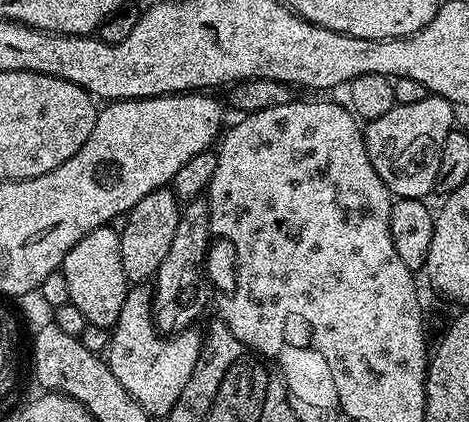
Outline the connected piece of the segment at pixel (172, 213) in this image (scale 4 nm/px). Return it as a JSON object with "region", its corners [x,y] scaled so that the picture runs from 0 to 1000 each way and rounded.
{"region":[[[365,448],[328,453],[318,467],[301,467],[292,486],[271,502],[267,543],[254,550],[258,581],[258,637],[267,637],[273,673],[305,675],[328,664],[343,637],[343,618],[360,600],[360,578],[369,571],[369,552],[377,552],[377,524],[386,498],[384,474]]]}

